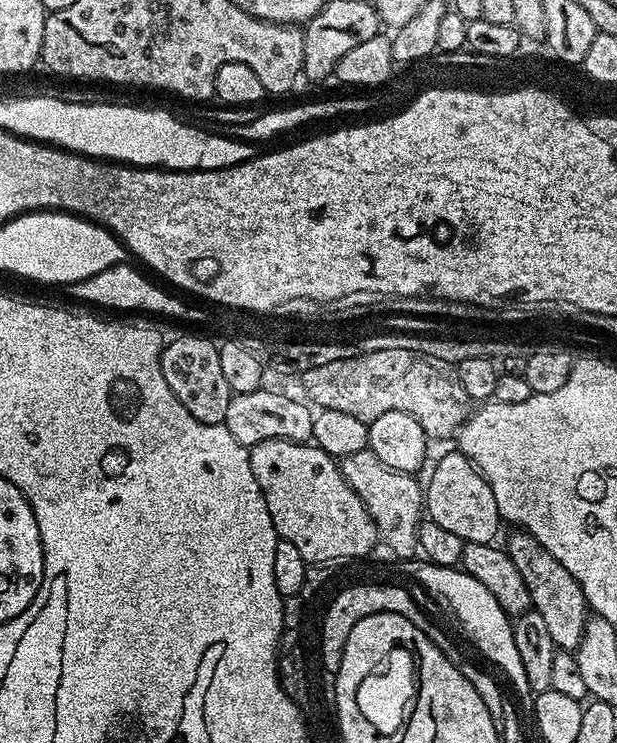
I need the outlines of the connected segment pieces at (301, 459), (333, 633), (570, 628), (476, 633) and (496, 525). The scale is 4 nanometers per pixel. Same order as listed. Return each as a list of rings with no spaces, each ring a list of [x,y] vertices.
[[[267,440],[266,442],[258,442],[251,445],[248,448],[248,457],[250,458],[250,470],[254,470],[254,478],[258,478],[258,486],[262,490],[262,498],[266,498],[266,510],[270,510],[270,518],[276,527],[277,537],[286,542],[291,542],[294,546],[298,546],[298,551],[302,553],[302,558],[307,564],[310,566],[335,565],[337,563],[336,560],[356,560],[359,556],[366,555],[375,544],[378,544],[376,527],[362,502],[362,498],[358,498],[358,494],[354,494],[354,490],[350,490],[350,482],[346,482],[346,478],[340,473],[339,463],[334,457],[326,454],[321,448],[316,447],[315,443],[305,442],[299,444],[293,440]]]
[[[392,582],[387,588],[379,587],[363,587],[352,588],[351,591],[344,589],[344,595],[340,596],[336,603],[327,603],[324,612],[324,621],[318,626],[318,633],[324,637],[324,657],[320,662],[324,664],[330,672],[337,672],[342,662],[342,654],[346,650],[346,638],[350,638],[350,630],[354,630],[354,626],[358,626],[358,622],[362,622],[362,618],[370,618],[370,614],[382,614],[383,612],[393,612],[402,618],[406,618],[410,622],[414,622],[414,626],[418,626],[418,630],[422,630],[422,634],[426,634],[426,638],[430,638],[430,642],[434,642],[434,646],[438,646],[438,650],[442,650],[442,654],[446,654],[446,658],[450,658],[450,662],[454,662],[454,666],[458,666],[458,670],[462,670],[462,674],[470,682],[470,686],[474,686],[474,690],[478,690],[478,694],[482,698],[482,702],[486,702],[486,710],[490,710],[490,718],[495,720],[501,716],[500,714],[500,695],[505,692],[502,684],[499,684],[494,677],[488,672],[483,672],[426,613],[420,609],[420,604],[407,592],[404,588],[399,588],[398,583]]]
[[[513,532],[516,533],[509,538],[508,544],[506,543],[506,551],[526,581],[532,608],[542,614],[542,619],[550,630],[550,638],[554,638],[557,649],[575,653],[582,642],[584,627],[590,615],[582,586],[576,581],[574,574],[570,574],[570,570],[566,570],[566,566],[562,566],[562,562],[558,562],[558,558],[554,558],[554,554],[550,554],[550,550],[546,550],[546,546],[542,546],[529,532]]]
[[[403,561],[400,568],[410,574],[416,573],[417,580],[426,589],[445,600],[475,648],[508,676],[520,699],[529,701],[532,693],[529,690],[522,658],[519,657],[518,648],[514,643],[512,620],[498,605],[494,594],[490,593],[482,582],[478,582],[459,567],[440,567],[431,562],[423,563],[418,567],[420,563],[417,561]]]
[[[459,450],[448,452],[432,468],[428,476],[428,484],[424,488],[424,506],[427,519],[433,520],[442,530],[450,530],[453,534],[470,542],[491,544],[500,532],[502,521],[498,502],[494,502],[494,490],[490,490],[490,482],[472,461],[466,459]]]

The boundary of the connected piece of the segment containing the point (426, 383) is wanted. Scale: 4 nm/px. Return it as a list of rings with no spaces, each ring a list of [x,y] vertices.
[[[382,350],[372,353],[372,364],[344,364],[344,368],[336,368],[336,376],[344,380],[344,384],[336,384],[336,392],[340,392],[340,396],[332,396],[332,400],[324,396],[324,400],[319,400],[315,407],[330,410],[342,408],[342,412],[346,414],[356,412],[354,418],[363,424],[372,424],[380,408],[386,408],[387,413],[401,410],[414,417],[428,438],[436,442],[450,437],[453,439],[472,413],[471,401],[462,388],[457,369],[440,356],[427,356],[414,350]]]

